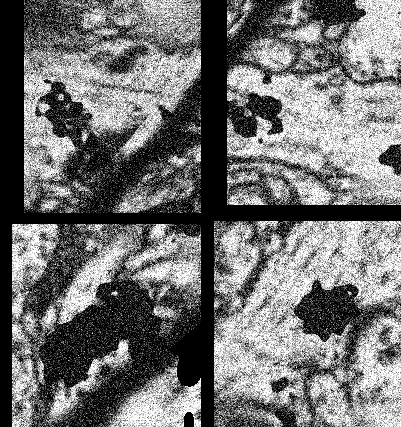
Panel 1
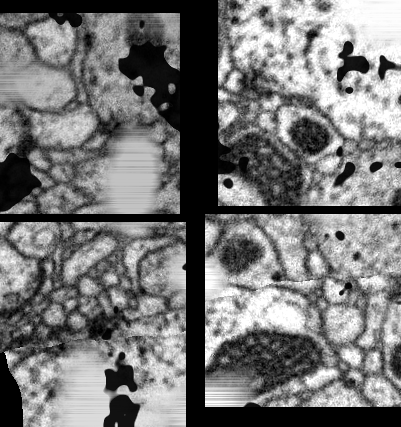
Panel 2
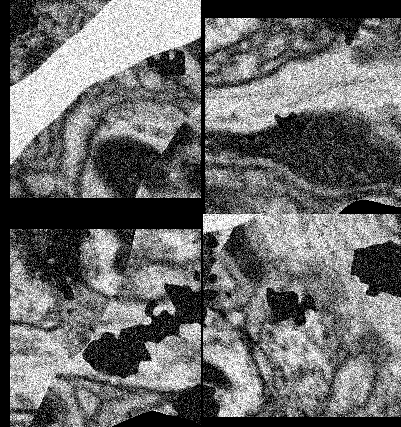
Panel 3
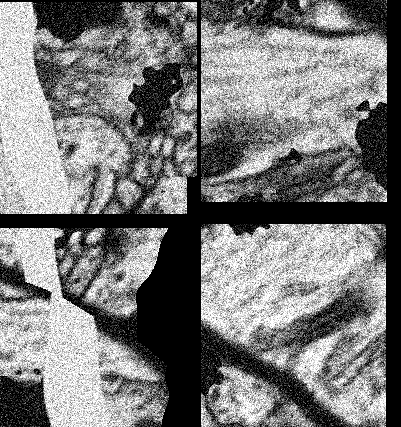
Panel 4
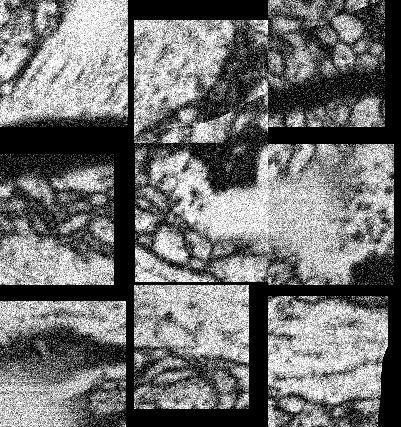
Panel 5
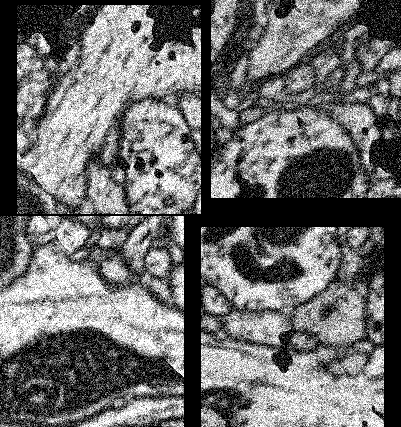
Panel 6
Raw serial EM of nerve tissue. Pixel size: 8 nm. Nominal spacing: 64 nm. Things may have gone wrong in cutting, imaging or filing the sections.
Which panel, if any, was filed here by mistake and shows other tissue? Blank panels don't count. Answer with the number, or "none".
2

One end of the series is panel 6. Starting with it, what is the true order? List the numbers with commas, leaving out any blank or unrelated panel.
6, 3, 1, 5, 4

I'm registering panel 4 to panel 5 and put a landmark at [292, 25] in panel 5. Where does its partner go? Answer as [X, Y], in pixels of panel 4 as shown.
[85, 52]

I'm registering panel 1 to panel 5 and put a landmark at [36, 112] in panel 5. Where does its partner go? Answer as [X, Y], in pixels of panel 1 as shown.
[268, 321]

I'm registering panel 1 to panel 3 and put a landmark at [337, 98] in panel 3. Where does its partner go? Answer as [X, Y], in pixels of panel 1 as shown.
[141, 103]

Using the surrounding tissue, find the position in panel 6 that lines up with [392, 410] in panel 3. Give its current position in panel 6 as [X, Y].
[47, 203]

